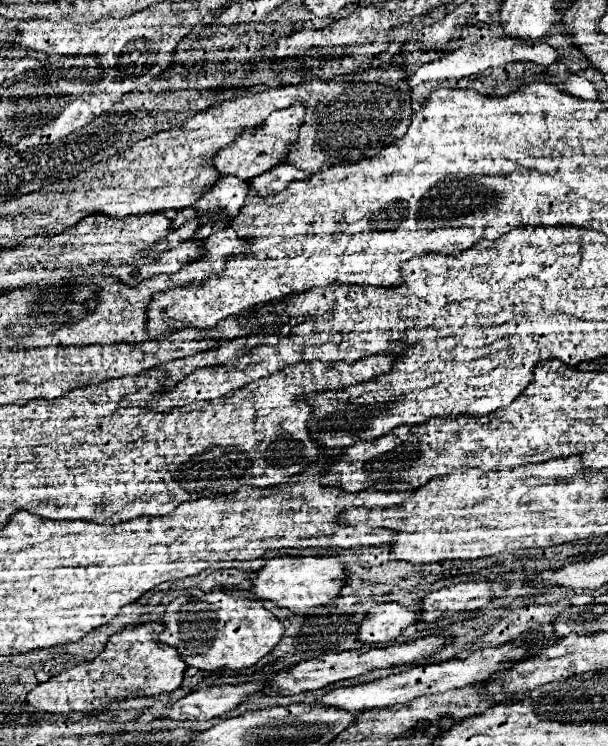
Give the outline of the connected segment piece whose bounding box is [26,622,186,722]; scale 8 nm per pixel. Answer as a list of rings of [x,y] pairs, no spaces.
[[[148,622],[110,636],[104,650],[92,662],[64,670],[48,682],[38,684],[28,694],[28,704],[42,712],[60,714],[70,722],[78,722],[82,718],[96,716],[108,710],[110,704],[118,704],[122,700],[136,696],[158,696],[176,690],[184,680],[186,664],[178,656],[176,648],[170,648],[158,640],[162,630],[162,622]]]

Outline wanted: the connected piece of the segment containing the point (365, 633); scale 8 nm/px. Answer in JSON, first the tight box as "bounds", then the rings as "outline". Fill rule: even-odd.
{"bounds":[358,602,420,646],"outline":[[[398,602],[378,604],[366,614],[364,622],[360,624],[358,638],[372,646],[392,644],[402,634],[402,630],[418,622],[418,608],[420,602],[412,602],[408,606],[402,606]]]}

